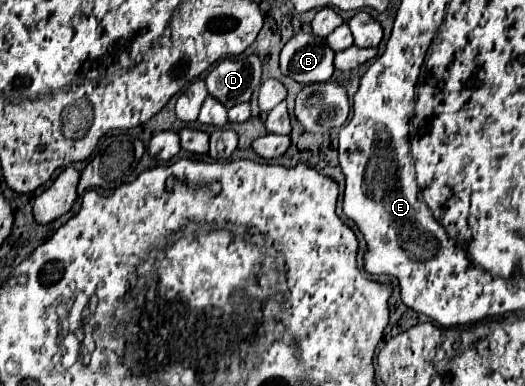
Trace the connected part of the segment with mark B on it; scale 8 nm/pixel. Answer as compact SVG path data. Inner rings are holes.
M294 34L280 52L280 70L300 84L326 82L334 72L334 52L314 34Z

